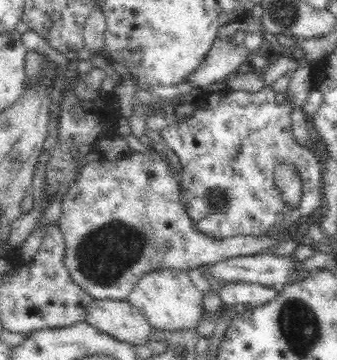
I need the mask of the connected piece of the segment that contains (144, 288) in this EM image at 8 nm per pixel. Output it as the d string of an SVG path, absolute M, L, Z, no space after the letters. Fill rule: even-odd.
M157 270L141 278L126 299L149 323L149 329L161 330L171 334L178 331L198 333L201 320L207 310L203 305L203 294L194 286L187 273L175 273L173 270Z

